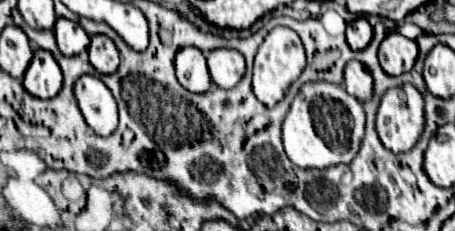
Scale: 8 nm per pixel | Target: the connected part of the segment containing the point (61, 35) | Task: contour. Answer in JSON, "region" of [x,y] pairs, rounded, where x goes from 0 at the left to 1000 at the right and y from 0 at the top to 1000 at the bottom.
{"region":[[[130,74],[121,100],[121,160],[134,229],[147,247],[174,238],[196,195],[196,152],[178,126],[178,108],[138,74]]]}

